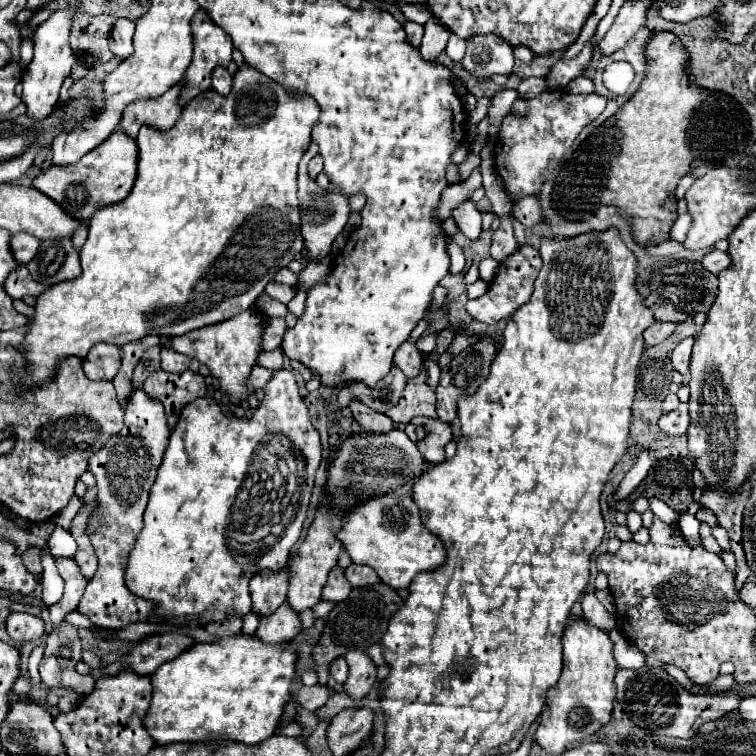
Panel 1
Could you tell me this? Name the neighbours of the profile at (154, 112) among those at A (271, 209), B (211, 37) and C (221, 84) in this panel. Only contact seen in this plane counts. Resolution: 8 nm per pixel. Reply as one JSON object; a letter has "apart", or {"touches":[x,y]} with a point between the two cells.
{"A":{"touches":[157,130]},"B":{"touches":[179,96]},"C":"apart"}

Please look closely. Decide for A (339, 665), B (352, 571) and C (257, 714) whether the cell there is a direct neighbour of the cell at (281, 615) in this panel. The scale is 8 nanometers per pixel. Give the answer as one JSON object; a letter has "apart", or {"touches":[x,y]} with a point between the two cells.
{"A":"apart","B":"apart","C":{"touches":[270,643]}}

